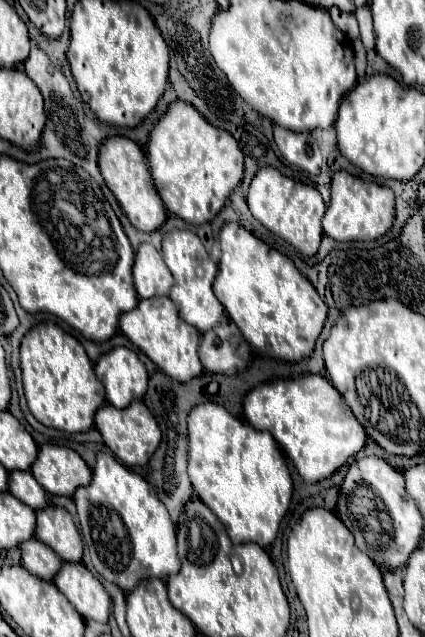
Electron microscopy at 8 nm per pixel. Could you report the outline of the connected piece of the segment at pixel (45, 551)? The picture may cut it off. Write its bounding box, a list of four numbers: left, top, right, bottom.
[20,538,62,580]

